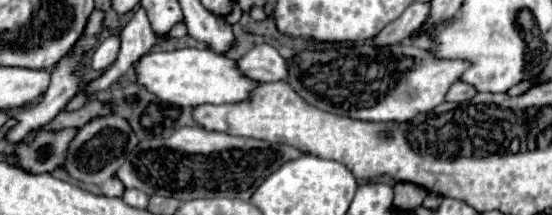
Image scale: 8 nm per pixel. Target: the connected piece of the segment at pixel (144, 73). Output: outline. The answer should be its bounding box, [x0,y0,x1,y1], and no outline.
[136,49,258,107]

